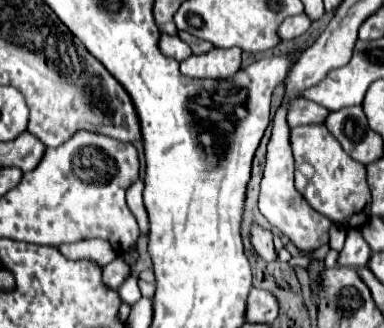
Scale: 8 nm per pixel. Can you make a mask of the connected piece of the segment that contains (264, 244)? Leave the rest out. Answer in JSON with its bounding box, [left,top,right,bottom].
[249,225,275,261]

